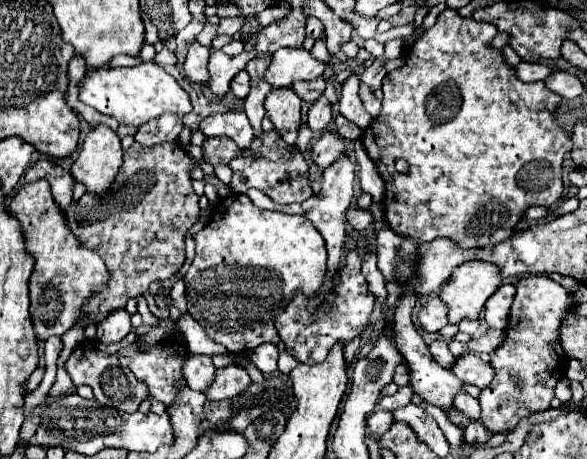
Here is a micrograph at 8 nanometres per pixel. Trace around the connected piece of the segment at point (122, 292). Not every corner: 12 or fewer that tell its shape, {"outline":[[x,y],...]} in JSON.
{"outline":[[133,143],[113,185],[65,209],[111,277],[63,339],[49,399],[87,325],[185,263],[199,219],[179,143]]}

